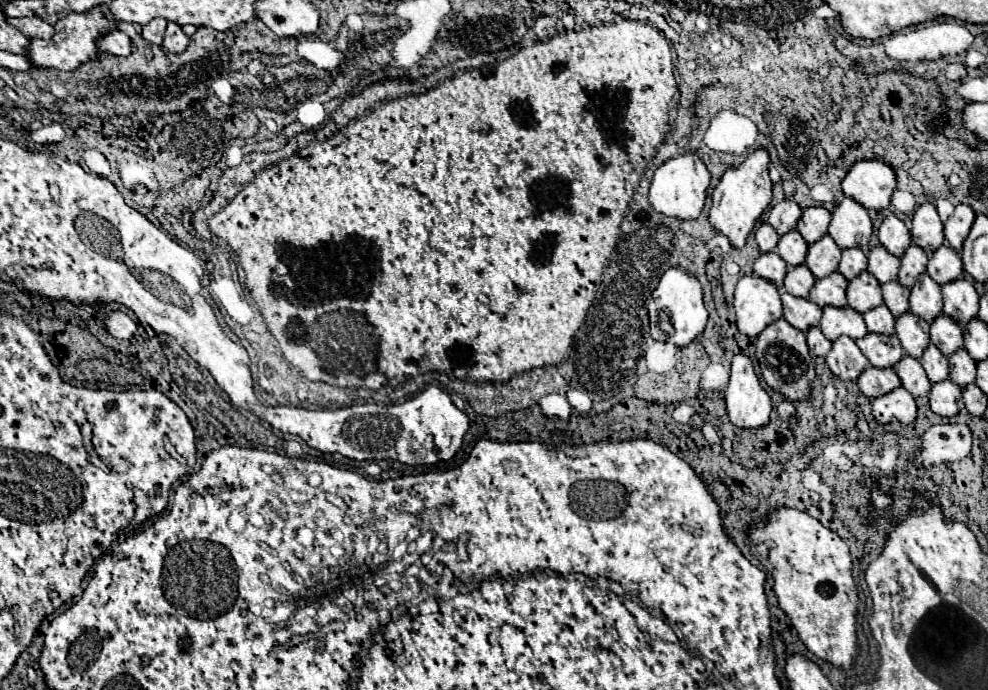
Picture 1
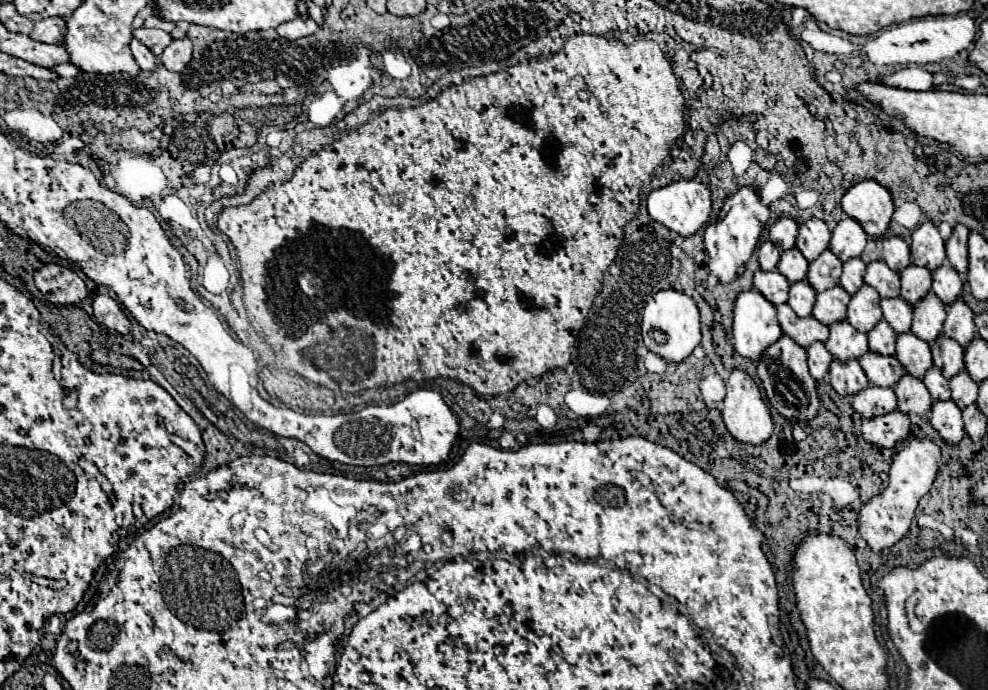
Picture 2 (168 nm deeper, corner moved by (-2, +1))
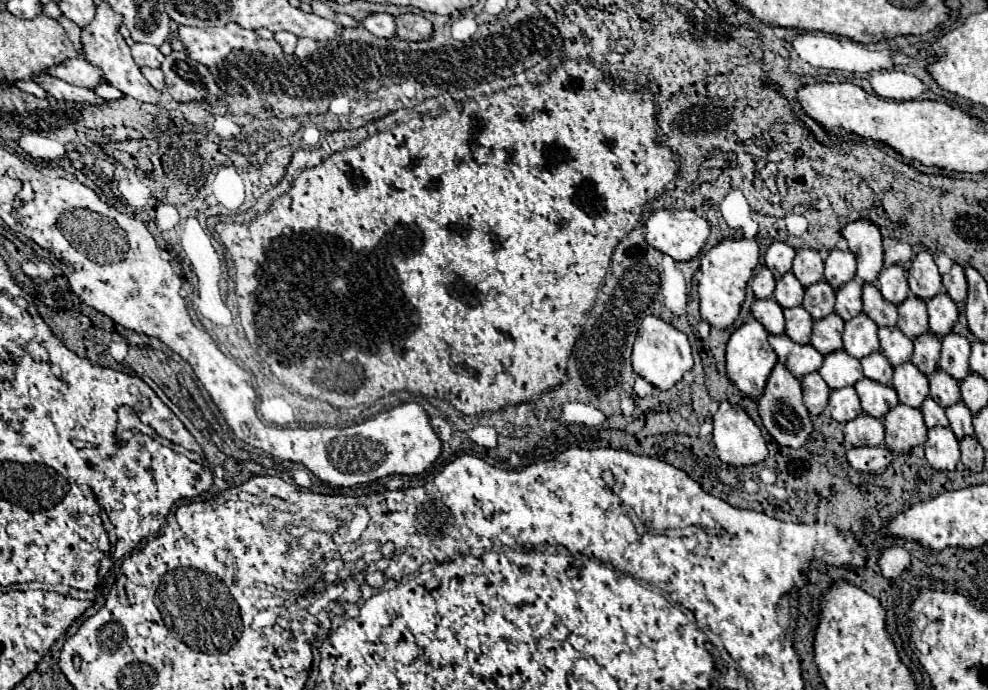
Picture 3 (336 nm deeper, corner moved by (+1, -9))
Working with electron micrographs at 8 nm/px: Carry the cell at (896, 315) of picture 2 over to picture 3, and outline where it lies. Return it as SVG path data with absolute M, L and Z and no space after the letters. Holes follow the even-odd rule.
M880 327L878 339L880 339L880 351L884 353L884 357L888 359L888 363L892 367L898 367L898 365L910 361L912 341L898 327L894 327L894 329Z

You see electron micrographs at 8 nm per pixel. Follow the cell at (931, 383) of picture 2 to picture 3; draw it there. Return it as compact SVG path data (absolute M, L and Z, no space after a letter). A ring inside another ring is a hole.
M928 397L928 399L924 401L924 405L922 405L920 411L922 411L922 415L924 415L924 423L926 423L928 429L932 429L932 427L936 427L936 425L948 427L948 419L946 419L944 409L942 409L932 397Z

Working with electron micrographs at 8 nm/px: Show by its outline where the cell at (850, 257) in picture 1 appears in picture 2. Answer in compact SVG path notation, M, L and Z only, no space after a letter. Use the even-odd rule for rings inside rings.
M853 257L843 263L843 275L841 275L841 287L847 293L855 293L863 285L863 275L865 275L865 263L859 257Z

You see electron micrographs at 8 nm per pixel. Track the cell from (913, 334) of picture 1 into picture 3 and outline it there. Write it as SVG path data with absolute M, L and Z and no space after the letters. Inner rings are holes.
M902 363L894 369L894 381L892 381L900 403L920 409L920 401L928 397L928 379L922 375L912 363Z

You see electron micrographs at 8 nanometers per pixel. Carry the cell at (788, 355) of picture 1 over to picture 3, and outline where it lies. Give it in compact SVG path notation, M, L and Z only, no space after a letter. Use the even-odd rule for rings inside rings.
M776 363L776 367L772 369L764 395L758 401L758 415L760 415L766 431L772 435L772 439L778 445L786 445L786 447L794 447L794 449L802 447L812 433L812 421L810 421L810 413L802 401L800 381L796 377L792 377L792 373L788 373L788 369L780 363Z

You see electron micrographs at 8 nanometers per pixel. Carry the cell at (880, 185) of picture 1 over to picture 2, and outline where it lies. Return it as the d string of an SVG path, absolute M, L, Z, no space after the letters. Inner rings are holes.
M865 179L843 193L843 211L857 219L867 235L881 237L893 215L893 197L885 185L875 179Z

